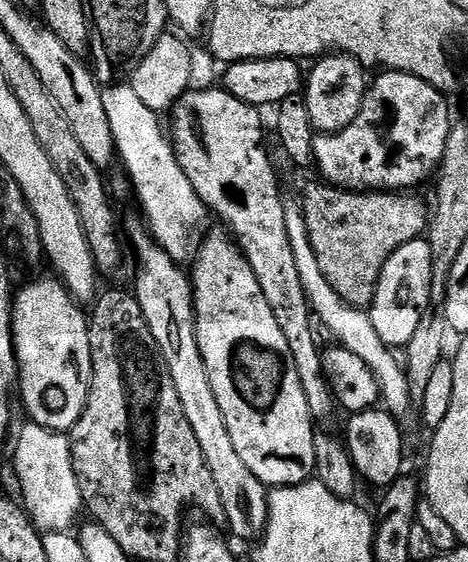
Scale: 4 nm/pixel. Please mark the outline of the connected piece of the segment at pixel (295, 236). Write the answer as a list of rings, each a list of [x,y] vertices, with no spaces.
[[[286,204],[285,214],[287,215],[287,235],[291,239],[291,251],[295,251],[295,267],[299,267],[299,279],[303,279],[303,291],[307,291],[307,299],[309,307],[313,310],[316,320],[321,321],[338,337],[336,339],[339,345],[347,351],[351,351],[354,355],[359,355],[367,367],[374,373],[375,379],[381,388],[381,398],[384,408],[389,410],[390,415],[396,419],[398,425],[408,427],[412,423],[413,417],[415,421],[415,402],[411,395],[411,387],[409,386],[409,377],[405,373],[402,362],[399,360],[390,346],[383,343],[383,339],[379,339],[379,331],[375,331],[373,320],[368,312],[363,309],[355,309],[349,305],[335,291],[335,287],[331,287],[331,283],[327,283],[327,279],[323,275],[323,271],[319,271],[319,259],[315,259],[315,251],[309,242],[309,232],[305,226],[305,215],[300,204]]]

